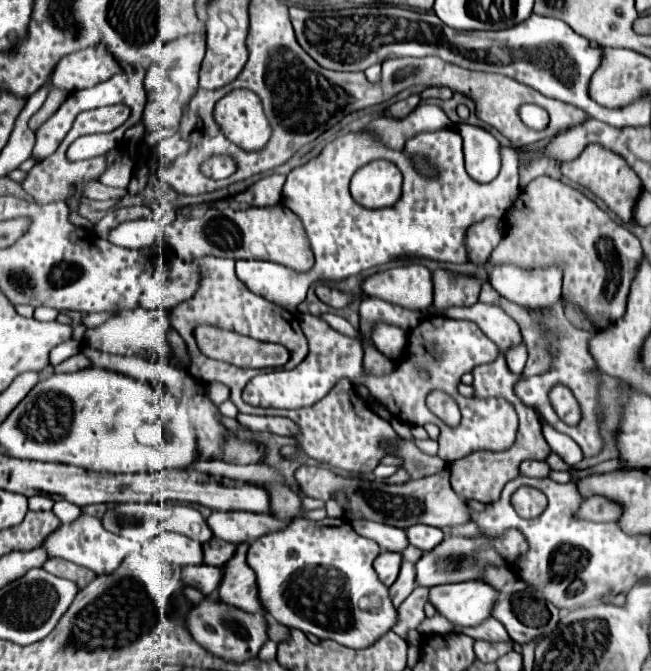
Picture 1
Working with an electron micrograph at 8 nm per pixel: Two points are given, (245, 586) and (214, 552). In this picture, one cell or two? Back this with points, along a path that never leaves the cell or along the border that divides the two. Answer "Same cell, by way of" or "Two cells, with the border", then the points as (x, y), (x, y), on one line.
Two cells, with the border (222, 569), (235, 556), (237, 545)

